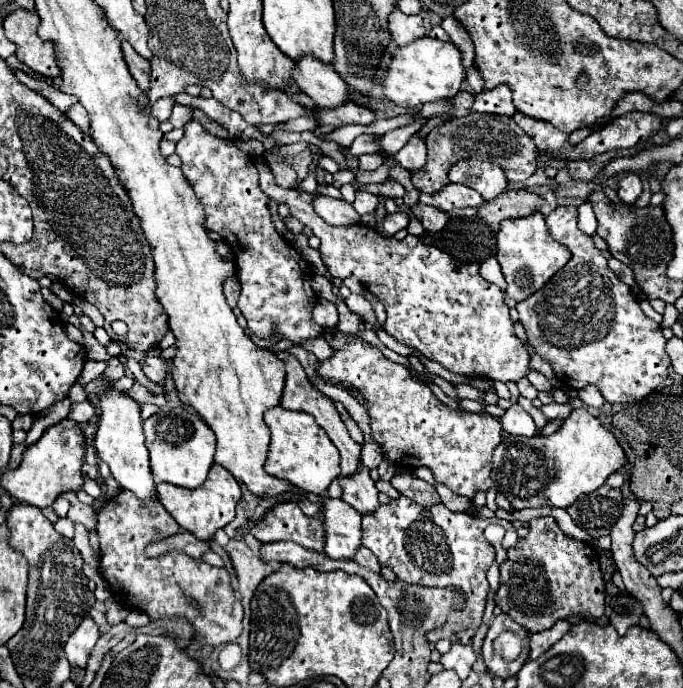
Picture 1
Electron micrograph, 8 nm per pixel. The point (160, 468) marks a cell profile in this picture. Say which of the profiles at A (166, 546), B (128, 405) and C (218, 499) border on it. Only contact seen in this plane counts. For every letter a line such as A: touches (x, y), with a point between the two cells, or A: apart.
A: apart
B: touches (148, 453)
C: touches (188, 487)

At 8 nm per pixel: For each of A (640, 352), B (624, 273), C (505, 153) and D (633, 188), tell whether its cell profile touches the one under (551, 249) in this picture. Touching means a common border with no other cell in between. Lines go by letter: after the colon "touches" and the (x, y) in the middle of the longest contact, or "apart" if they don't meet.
A: touches (558, 269)
B: apart
C: apart
D: apart

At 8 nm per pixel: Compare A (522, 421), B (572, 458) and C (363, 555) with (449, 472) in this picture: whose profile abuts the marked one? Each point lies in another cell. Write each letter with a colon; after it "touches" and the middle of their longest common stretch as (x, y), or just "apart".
A: touches (501, 425)
B: touches (492, 459)
C: apart

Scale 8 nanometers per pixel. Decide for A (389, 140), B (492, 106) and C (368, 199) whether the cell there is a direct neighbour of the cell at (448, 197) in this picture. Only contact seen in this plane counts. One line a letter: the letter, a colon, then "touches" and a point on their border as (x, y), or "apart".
A: apart
B: apart
C: apart

